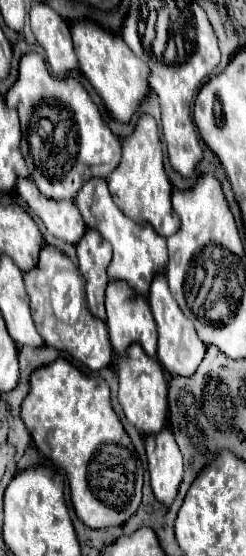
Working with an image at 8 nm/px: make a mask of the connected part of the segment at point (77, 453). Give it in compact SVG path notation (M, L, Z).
M63 358L37 368L21 416L37 450L65 470L75 514L87 528L123 526L137 512L143 470L135 468L135 448L111 408L111 392L103 378L87 376Z

